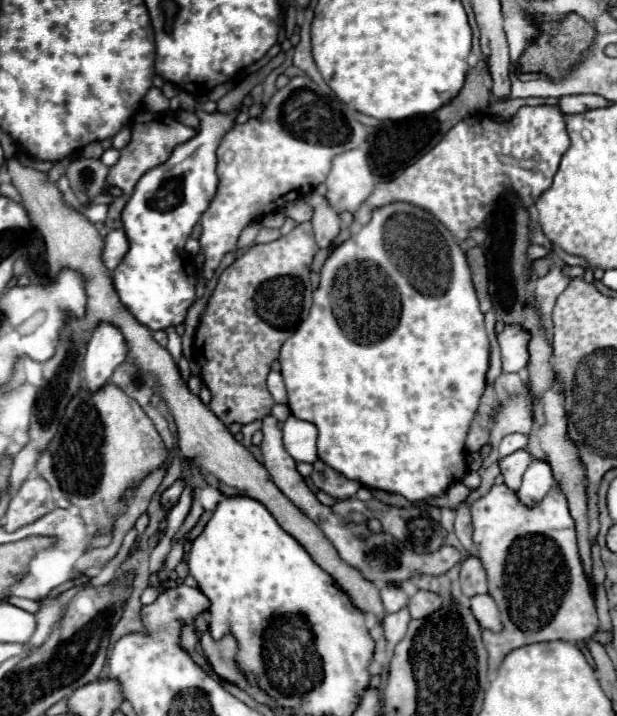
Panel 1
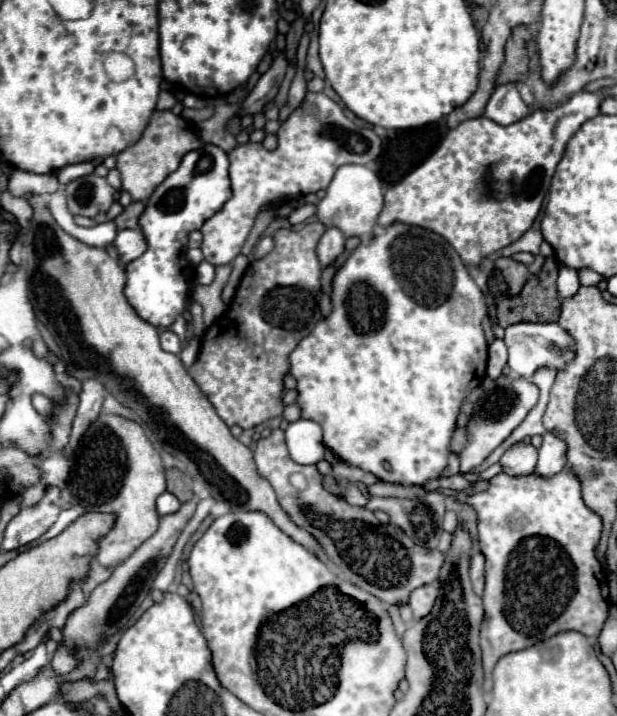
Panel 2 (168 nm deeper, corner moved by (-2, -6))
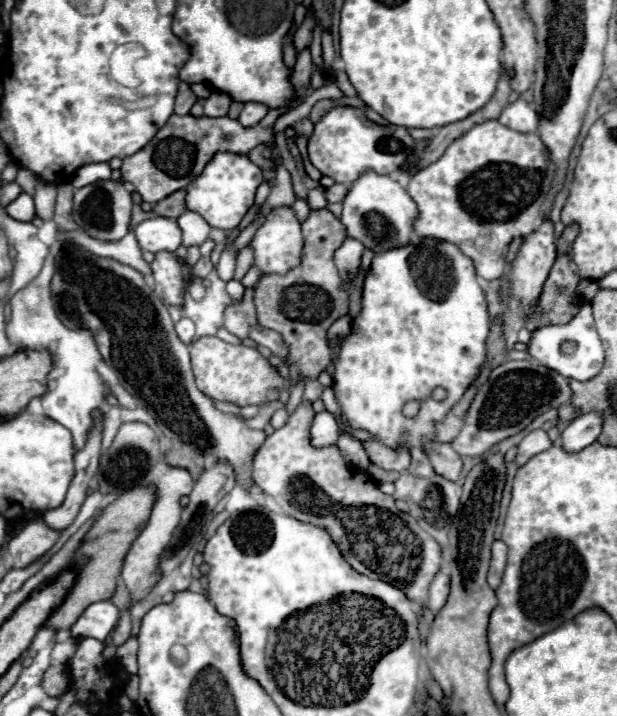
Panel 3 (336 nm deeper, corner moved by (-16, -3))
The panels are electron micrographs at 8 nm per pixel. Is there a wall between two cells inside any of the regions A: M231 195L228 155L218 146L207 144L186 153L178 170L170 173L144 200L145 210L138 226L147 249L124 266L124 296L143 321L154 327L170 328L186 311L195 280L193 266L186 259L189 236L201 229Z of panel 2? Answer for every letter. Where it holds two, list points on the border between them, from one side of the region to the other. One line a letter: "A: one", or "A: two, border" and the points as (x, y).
A: one

